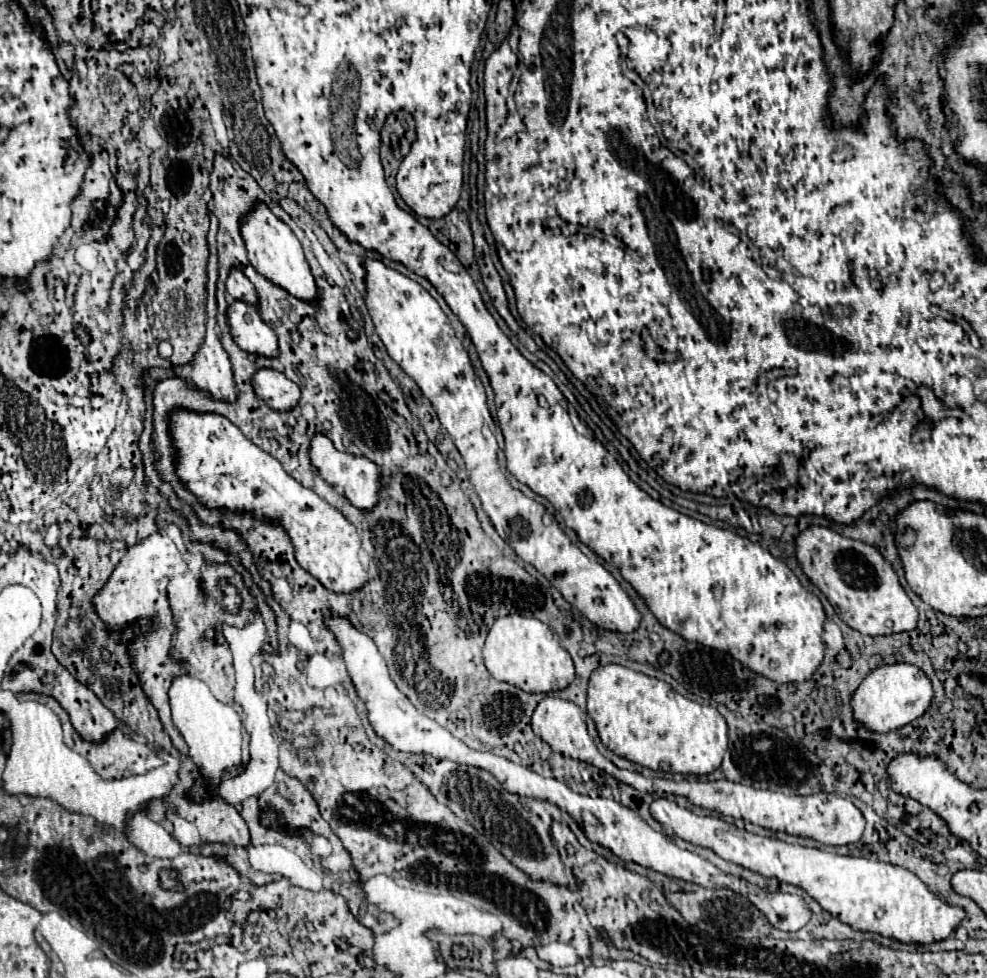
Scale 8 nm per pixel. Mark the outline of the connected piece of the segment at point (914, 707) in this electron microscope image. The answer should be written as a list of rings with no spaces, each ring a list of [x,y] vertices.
[[[894,663],[874,669],[862,681],[862,685],[856,689],[852,697],[852,709],[856,721],[862,721],[862,725],[876,733],[888,733],[922,717],[930,709],[932,699],[934,699],[932,683],[920,667],[908,663]]]

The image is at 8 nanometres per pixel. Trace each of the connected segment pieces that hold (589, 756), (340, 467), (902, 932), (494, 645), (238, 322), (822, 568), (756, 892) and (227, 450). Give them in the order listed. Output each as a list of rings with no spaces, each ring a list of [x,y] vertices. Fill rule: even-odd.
[[[552,695],[544,697],[544,699],[538,703],[538,707],[536,707],[534,715],[532,715],[532,729],[534,729],[534,733],[536,733],[540,739],[544,739],[554,751],[558,751],[558,753],[562,753],[562,755],[568,755],[568,757],[572,757],[572,759],[584,761],[584,763],[592,763],[594,767],[606,771],[608,775],[612,775],[612,777],[616,777],[618,781],[622,781],[622,783],[634,787],[636,791],[648,791],[648,793],[654,791],[654,779],[644,777],[644,775],[640,775],[640,773],[622,771],[622,769],[618,769],[612,761],[608,761],[608,759],[604,759],[604,757],[600,755],[600,751],[596,749],[592,737],[590,737],[588,731],[586,731],[584,713],[580,711],[580,707],[578,707],[576,703],[566,701],[566,699],[560,699],[560,697],[552,697]]]
[[[314,437],[312,441],[312,449],[310,449],[310,457],[312,457],[312,465],[318,469],[320,477],[326,479],[330,485],[338,485],[344,489],[346,499],[360,509],[372,509],[378,501],[378,477],[380,477],[380,469],[378,465],[374,465],[372,461],[366,461],[366,457],[354,457],[348,453],[340,453],[334,449],[332,441],[328,437]]]
[[[656,799],[650,805],[650,813],[664,829],[672,829],[674,835],[684,841],[708,847],[722,859],[742,865],[764,877],[776,877],[778,881],[802,887],[828,913],[834,913],[834,917],[854,929],[894,937],[902,943],[928,945],[948,939],[966,915],[962,907],[940,901],[918,875],[892,863],[790,845],[776,837],[760,837],[720,819],[700,817],[668,799]]]
[[[508,615],[496,619],[484,645],[484,663],[490,675],[528,693],[560,691],[574,681],[574,663],[570,653],[560,645],[558,635],[534,617]]]
[[[232,301],[228,307],[228,325],[240,349],[258,357],[278,357],[278,337],[260,319],[256,307]]]
[[[808,527],[796,539],[796,557],[810,581],[828,597],[838,617],[864,635],[892,635],[918,625],[918,609],[906,595],[892,565],[878,549],[840,537],[828,527]]]
[[[748,885],[748,895],[750,895],[750,901],[758,909],[762,909],[762,913],[766,913],[768,921],[780,931],[798,931],[812,917],[808,903],[798,895],[782,893],[782,891],[770,893],[770,891],[758,889],[754,885]]]
[[[176,411],[170,421],[170,431],[178,451],[176,475],[206,507],[248,511],[256,517],[282,523],[294,543],[300,567],[332,593],[354,593],[370,581],[366,567],[358,559],[358,551],[362,549],[358,529],[342,511],[290,477],[280,461],[258,449],[226,417]]]

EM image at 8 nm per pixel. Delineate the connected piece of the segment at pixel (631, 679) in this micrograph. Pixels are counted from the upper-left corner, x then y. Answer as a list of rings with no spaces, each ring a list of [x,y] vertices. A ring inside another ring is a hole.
[[[610,663],[590,675],[587,712],[610,751],[654,771],[663,763],[672,773],[708,775],[728,750],[728,725],[718,709],[690,701],[668,683],[622,665]]]

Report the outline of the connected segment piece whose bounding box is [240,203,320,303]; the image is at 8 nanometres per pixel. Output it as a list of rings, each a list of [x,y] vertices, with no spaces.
[[[262,203],[254,205],[254,211],[244,217],[240,233],[242,233],[242,239],[248,249],[248,259],[260,275],[270,279],[274,285],[280,285],[282,289],[286,289],[290,295],[294,295],[300,301],[316,303],[320,299],[318,285],[316,285],[310,265],[302,253],[302,245],[298,241],[298,237],[266,205],[262,205]]]

